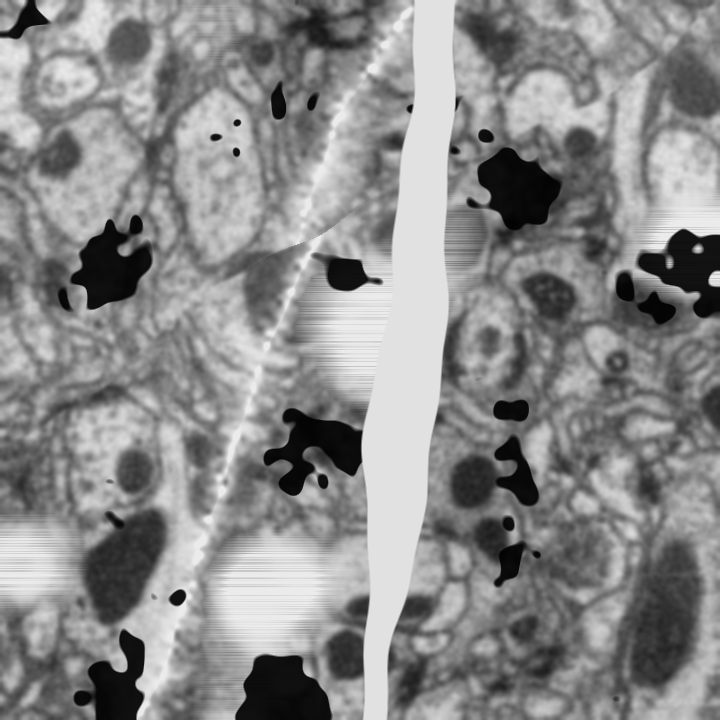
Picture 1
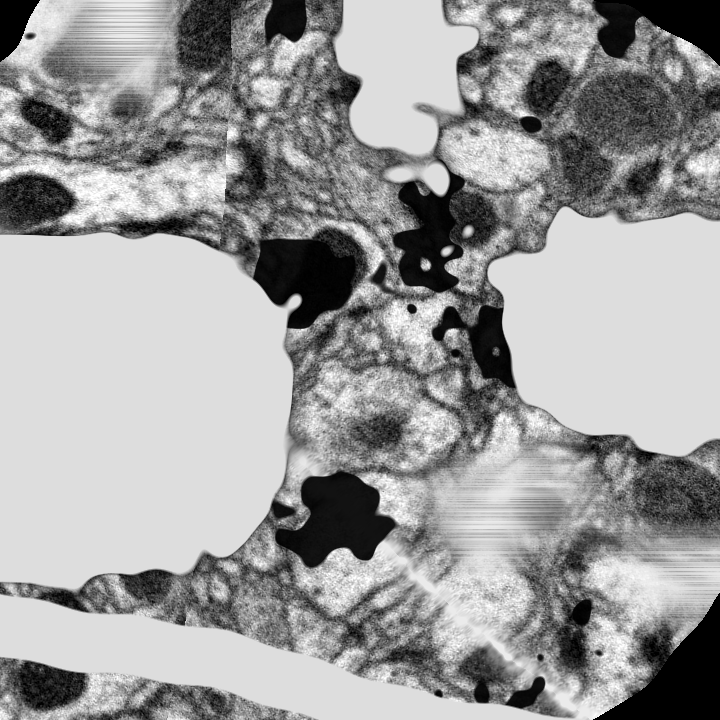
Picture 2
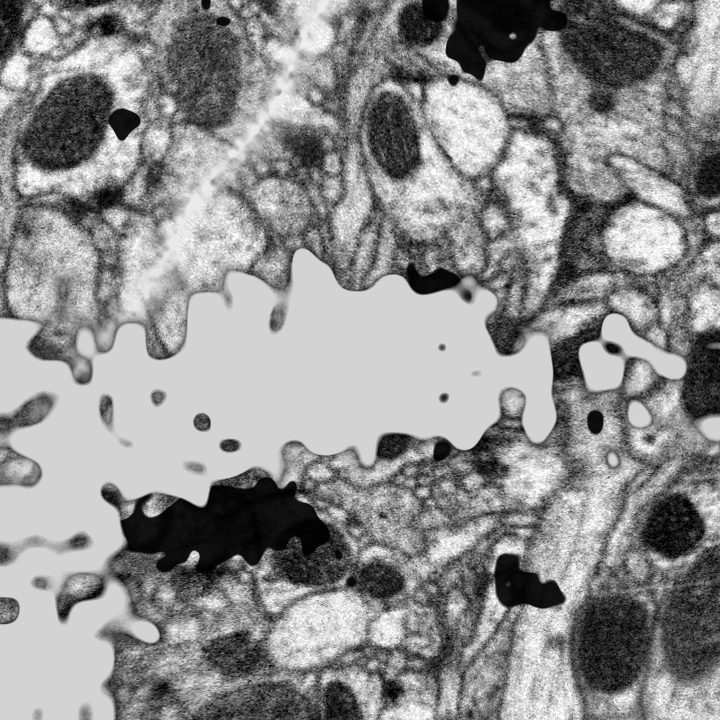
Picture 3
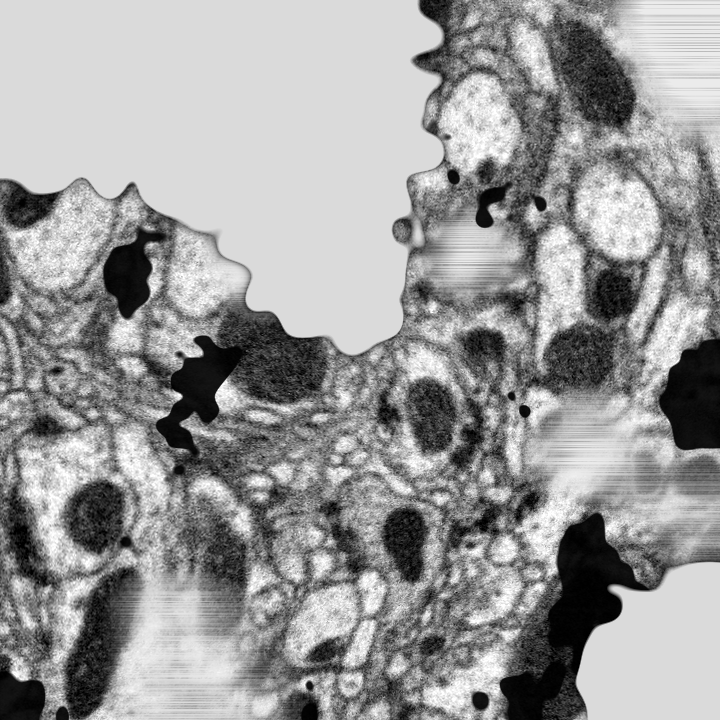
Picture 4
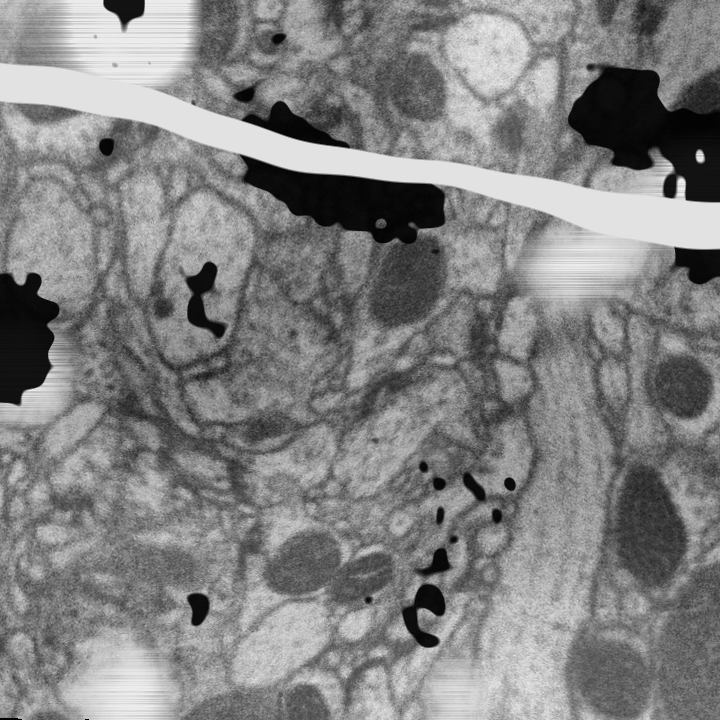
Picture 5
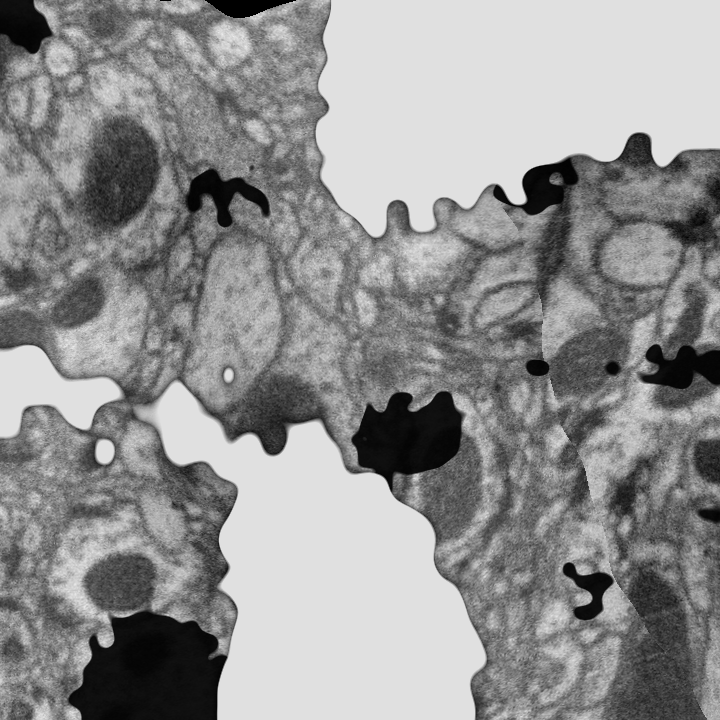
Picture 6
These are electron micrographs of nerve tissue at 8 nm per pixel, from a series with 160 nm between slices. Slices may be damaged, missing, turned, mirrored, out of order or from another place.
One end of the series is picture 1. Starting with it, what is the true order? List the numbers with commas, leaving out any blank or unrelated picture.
1, 4, 6, 2, 3, 5

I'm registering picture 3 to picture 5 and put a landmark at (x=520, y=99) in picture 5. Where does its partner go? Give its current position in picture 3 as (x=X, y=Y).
(x=513, y=173)

